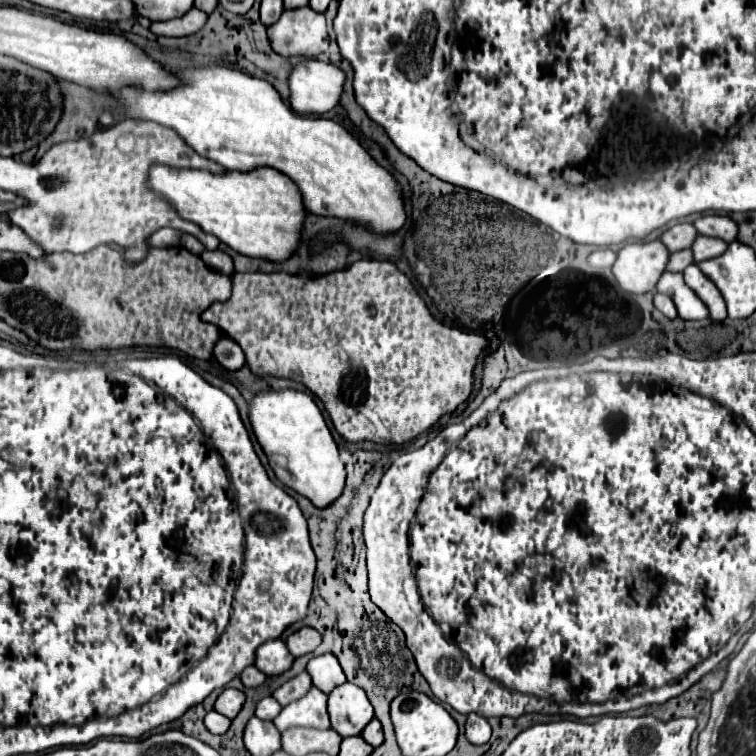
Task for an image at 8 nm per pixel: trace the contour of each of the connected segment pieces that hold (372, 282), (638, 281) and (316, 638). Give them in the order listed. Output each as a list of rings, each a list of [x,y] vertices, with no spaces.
[[[362,259],[342,271],[332,271],[332,273],[326,273],[320,277],[300,277],[300,275],[288,275],[288,273],[234,273],[232,283],[234,283],[234,289],[232,289],[230,301],[212,303],[202,313],[202,321],[220,327],[230,339],[234,339],[242,347],[242,351],[246,355],[246,363],[254,371],[254,375],[296,379],[304,387],[308,387],[316,397],[320,397],[320,401],[324,403],[326,411],[330,413],[330,417],[334,421],[336,431],[348,443],[370,441],[370,443],[380,443],[380,445],[388,445],[388,443],[402,445],[402,443],[408,443],[414,437],[418,437],[422,431],[430,429],[442,415],[454,413],[458,409],[458,405],[462,405],[470,397],[472,387],[474,387],[476,361],[490,345],[490,341],[480,333],[464,333],[460,329],[440,323],[428,311],[424,299],[418,295],[412,281],[392,261]]]
[[[662,241],[628,243],[620,249],[612,273],[622,289],[630,293],[650,293],[656,289],[668,257],[670,251]]]
[[[302,627],[300,631],[292,633],[286,641],[286,645],[294,657],[302,657],[306,653],[312,653],[320,643],[322,643],[322,637],[312,627]]]

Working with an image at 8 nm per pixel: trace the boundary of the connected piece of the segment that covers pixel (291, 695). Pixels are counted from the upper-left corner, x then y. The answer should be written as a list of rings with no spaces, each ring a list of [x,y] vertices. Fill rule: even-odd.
[[[304,671],[304,673],[300,673],[298,677],[286,681],[282,687],[278,687],[278,689],[272,693],[272,697],[284,707],[284,705],[288,705],[288,703],[298,701],[300,697],[304,697],[304,693],[308,693],[308,689],[312,689],[312,679],[310,679],[310,675]]]

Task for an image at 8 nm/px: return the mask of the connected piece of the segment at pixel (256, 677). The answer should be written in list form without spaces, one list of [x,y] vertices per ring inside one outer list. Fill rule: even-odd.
[[[252,665],[252,667],[246,667],[246,669],[242,671],[240,679],[242,679],[244,687],[258,687],[258,685],[262,685],[262,683],[266,681],[266,675]]]

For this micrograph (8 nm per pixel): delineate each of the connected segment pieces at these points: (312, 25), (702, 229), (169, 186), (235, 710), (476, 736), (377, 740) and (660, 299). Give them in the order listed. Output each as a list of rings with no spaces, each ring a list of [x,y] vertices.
[[[310,7],[284,11],[280,19],[268,27],[268,39],[282,57],[316,57],[328,51],[328,27],[322,13]]]
[[[706,215],[694,221],[694,227],[698,229],[700,235],[708,235],[708,237],[718,237],[724,241],[734,241],[738,235],[738,225],[726,217],[726,215]]]
[[[154,165],[148,183],[172,203],[180,217],[200,225],[204,233],[216,235],[240,255],[284,263],[300,245],[306,219],[304,201],[298,185],[276,169],[260,167],[250,173],[228,171],[214,175],[198,169]]]
[[[224,689],[220,693],[220,697],[216,699],[216,707],[214,709],[218,713],[226,715],[228,719],[234,719],[240,713],[244,701],[246,701],[246,695],[242,691],[238,691],[238,689]]]
[[[476,713],[468,715],[468,721],[466,721],[466,737],[474,745],[488,743],[488,739],[490,739],[490,725],[488,725],[488,721],[484,717],[476,715]]]
[[[372,719],[372,721],[368,723],[368,729],[364,729],[364,731],[362,731],[362,739],[364,739],[364,741],[368,741],[372,747],[382,745],[384,735],[382,735],[382,725],[380,725],[380,721],[378,721],[378,719]]]
[[[656,293],[656,295],[654,295],[654,307],[656,307],[660,313],[664,313],[666,317],[670,317],[670,319],[678,317],[676,307],[674,307],[674,301],[672,301],[668,295],[664,295],[664,293]]]

